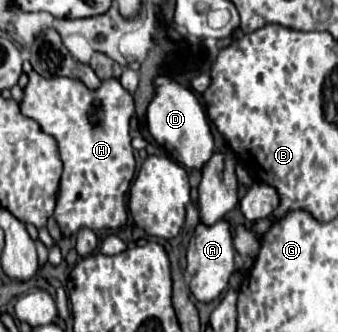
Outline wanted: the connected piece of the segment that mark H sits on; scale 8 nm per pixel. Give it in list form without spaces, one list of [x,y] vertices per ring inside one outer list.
[[[33,71],[23,89],[21,113],[35,119],[45,133],[57,139],[65,169],[53,217],[63,237],[75,235],[81,227],[93,231],[121,229],[127,223],[125,191],[129,191],[135,175],[135,155],[129,135],[129,123],[135,115],[133,93],[117,79],[105,79],[97,89],[87,89],[77,79],[45,79]]]

